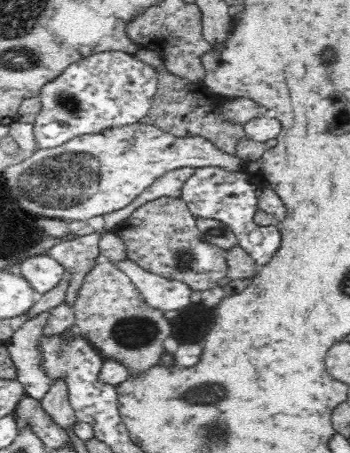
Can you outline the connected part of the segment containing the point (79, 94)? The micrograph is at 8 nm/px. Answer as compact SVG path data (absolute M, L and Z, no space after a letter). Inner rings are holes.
M111 50L71 63L39 94L42 109L34 122L39 148L61 146L82 134L135 124L147 116L158 89L158 72L134 54Z

